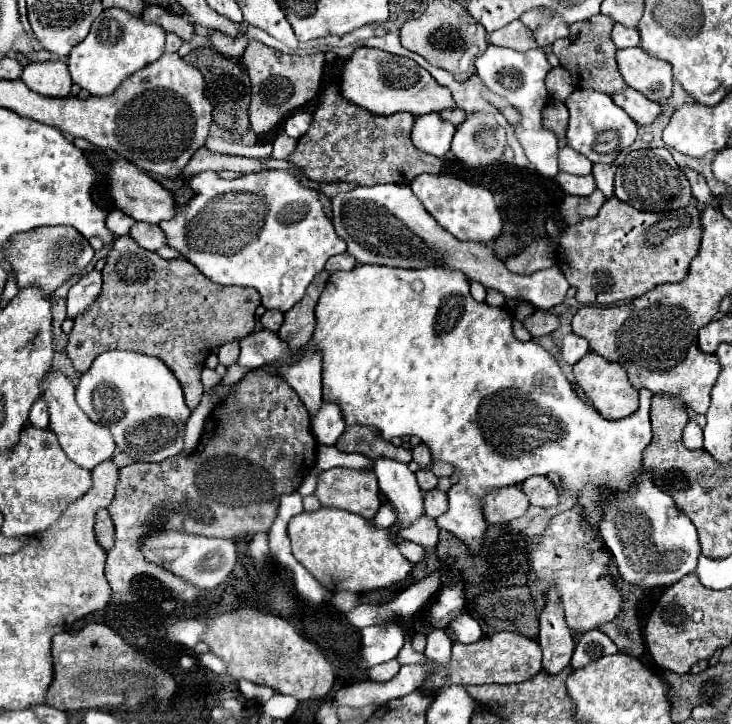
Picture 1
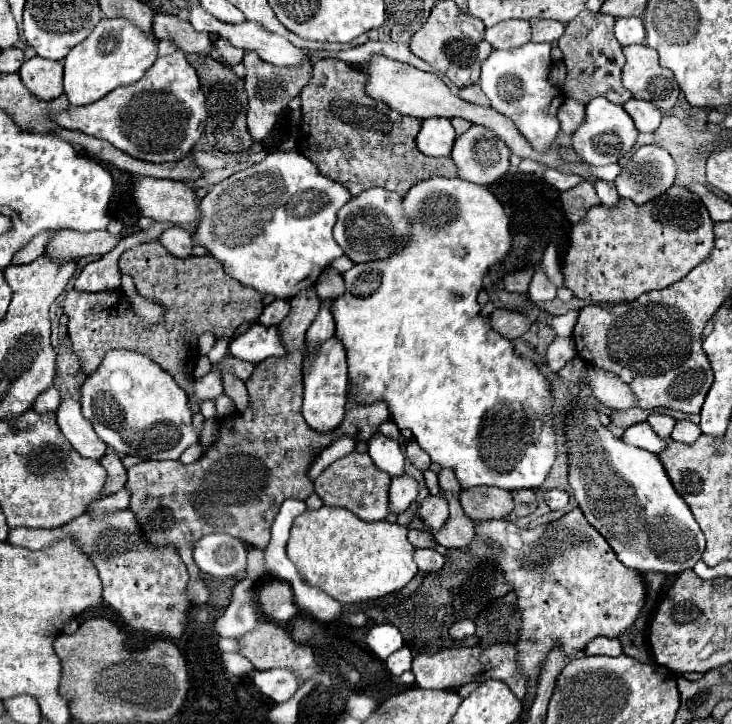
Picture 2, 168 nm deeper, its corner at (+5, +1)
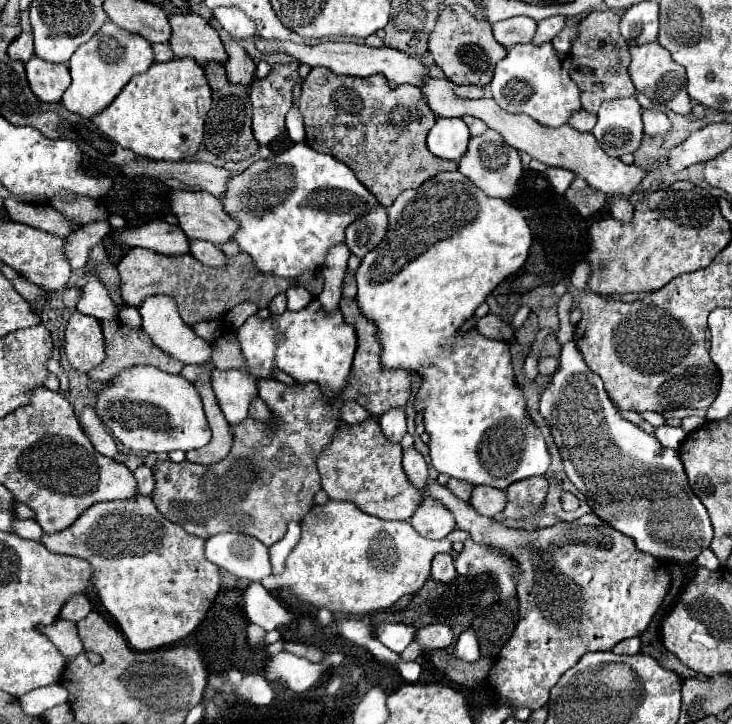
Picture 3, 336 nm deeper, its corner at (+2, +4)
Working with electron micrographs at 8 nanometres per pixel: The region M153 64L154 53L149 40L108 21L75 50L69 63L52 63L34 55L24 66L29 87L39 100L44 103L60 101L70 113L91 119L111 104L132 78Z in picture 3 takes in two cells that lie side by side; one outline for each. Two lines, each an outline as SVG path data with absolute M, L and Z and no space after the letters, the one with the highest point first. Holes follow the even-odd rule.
M105 22L88 42L81 44L72 54L68 63L72 81L60 103L70 113L91 119L111 104L132 78L144 73L153 64L154 53L149 40L128 32L113 22Z
M37 55L24 63L32 92L44 103L59 102L72 81L68 63L52 63Z

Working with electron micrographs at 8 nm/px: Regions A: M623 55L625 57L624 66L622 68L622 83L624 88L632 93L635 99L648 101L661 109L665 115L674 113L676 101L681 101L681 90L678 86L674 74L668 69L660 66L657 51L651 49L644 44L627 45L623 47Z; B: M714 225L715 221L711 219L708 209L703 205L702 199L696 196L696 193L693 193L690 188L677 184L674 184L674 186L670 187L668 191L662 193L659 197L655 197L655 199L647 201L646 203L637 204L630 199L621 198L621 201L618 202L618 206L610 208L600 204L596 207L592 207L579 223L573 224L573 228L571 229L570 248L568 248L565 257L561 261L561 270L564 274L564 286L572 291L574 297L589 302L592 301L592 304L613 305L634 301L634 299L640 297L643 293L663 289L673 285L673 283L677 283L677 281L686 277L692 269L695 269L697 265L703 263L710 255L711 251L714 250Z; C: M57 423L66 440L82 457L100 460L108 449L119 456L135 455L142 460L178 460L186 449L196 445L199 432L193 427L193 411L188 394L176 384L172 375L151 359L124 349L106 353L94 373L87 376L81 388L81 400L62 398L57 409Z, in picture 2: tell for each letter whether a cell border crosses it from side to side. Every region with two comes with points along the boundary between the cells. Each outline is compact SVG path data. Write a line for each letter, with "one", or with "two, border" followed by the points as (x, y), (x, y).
A: one
B: one
C: two, border (80, 401), (83, 416), (108, 448)

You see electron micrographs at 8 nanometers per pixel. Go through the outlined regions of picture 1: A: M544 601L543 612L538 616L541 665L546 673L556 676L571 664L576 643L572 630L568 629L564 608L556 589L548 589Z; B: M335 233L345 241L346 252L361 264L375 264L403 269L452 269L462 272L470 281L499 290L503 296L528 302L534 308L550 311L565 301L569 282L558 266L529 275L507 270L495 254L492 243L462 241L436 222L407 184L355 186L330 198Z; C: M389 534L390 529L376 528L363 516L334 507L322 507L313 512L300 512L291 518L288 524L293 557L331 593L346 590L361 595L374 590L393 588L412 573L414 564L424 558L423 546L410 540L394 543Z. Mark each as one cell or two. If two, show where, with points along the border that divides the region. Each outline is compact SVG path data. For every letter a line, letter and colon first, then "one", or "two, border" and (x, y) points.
A: one
B: one
C: two, border (396, 543), (398, 550), (413, 565)

